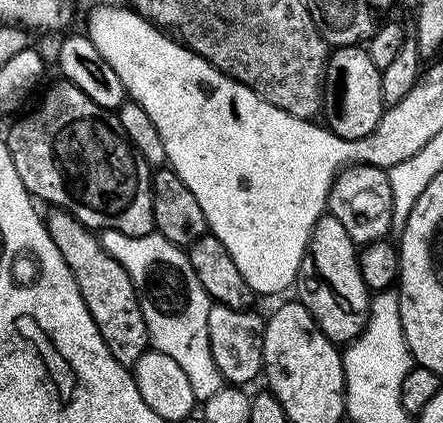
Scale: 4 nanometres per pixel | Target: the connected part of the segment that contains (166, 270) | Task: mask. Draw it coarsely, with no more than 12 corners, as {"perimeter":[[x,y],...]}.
{"perimeter":[[155,233],[99,236],[140,296],[151,346],[196,400],[225,382],[210,300],[187,254]]}

